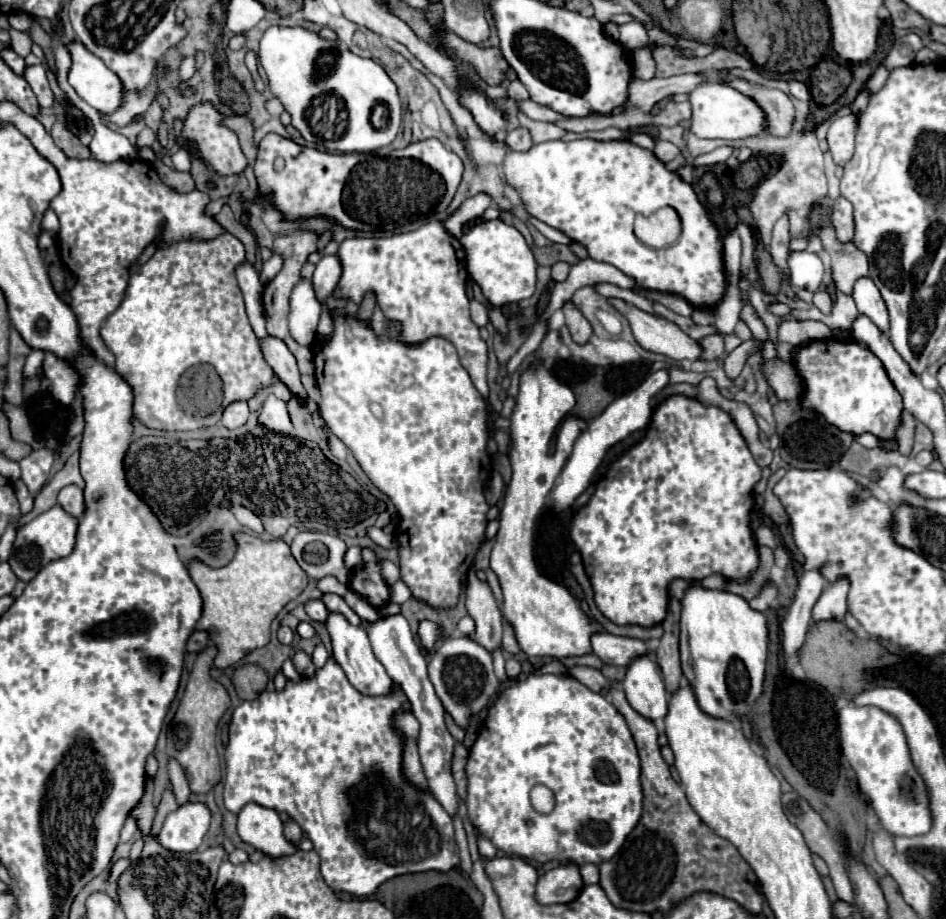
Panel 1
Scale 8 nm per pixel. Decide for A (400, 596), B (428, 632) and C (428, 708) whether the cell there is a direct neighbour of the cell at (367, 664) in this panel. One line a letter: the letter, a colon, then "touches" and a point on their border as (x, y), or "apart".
A: apart
B: apart
C: touches (376, 656)

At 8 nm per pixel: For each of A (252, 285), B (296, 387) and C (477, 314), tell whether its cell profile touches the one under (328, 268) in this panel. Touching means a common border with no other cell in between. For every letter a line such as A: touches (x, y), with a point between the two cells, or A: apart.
A: apart
B: apart
C: apart

